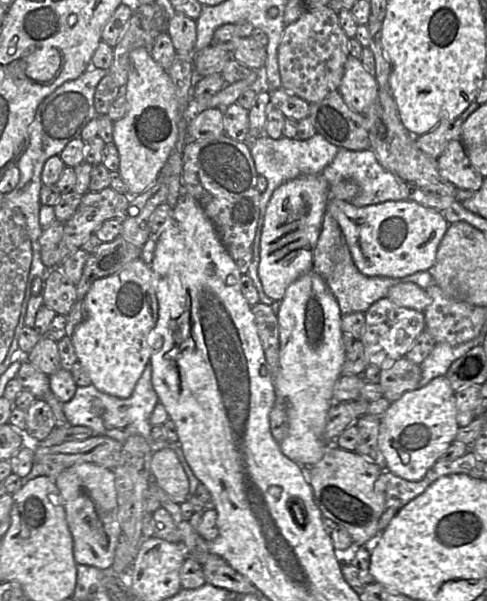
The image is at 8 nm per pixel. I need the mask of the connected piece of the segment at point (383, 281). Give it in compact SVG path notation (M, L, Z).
M342 233L342 244L338 249L335 249L334 270L326 279L327 286L336 298L342 315L353 312L365 313L372 304L382 298L385 298L391 287L404 282L413 282L426 290L434 282L434 279L431 270L420 271L404 278L365 276L355 266Z

